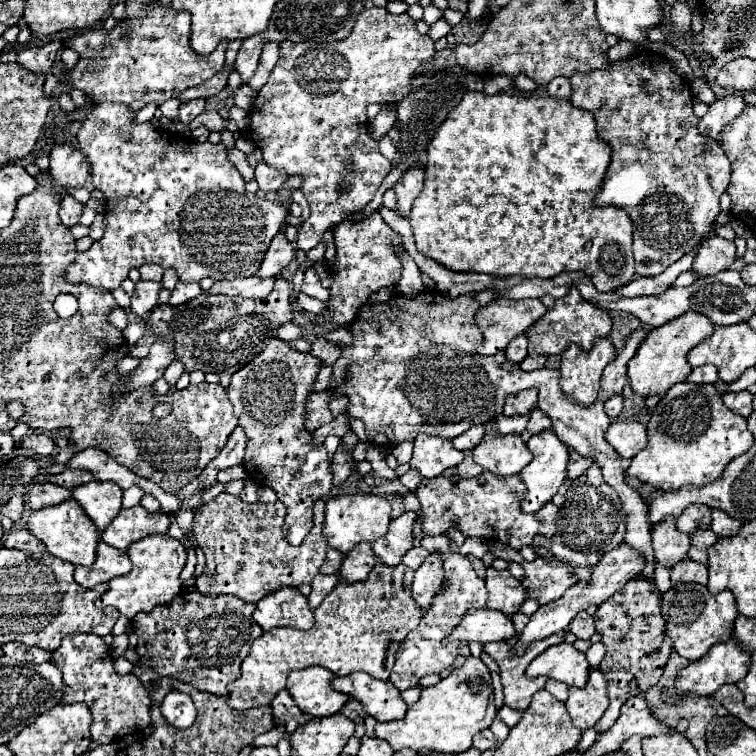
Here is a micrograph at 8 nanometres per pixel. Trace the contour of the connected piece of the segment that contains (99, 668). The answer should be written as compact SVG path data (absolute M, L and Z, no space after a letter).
M73 634L63 638L61 646L53 652L51 662L59 666L63 672L63 704L83 702L91 714L93 714L93 728L91 728L91 742L93 746L99 744L111 744L113 740L119 740L127 734L141 732L143 728L151 726L151 696L143 688L143 684L133 676L117 676L113 670L113 654L109 646L103 642L103 638L95 634Z

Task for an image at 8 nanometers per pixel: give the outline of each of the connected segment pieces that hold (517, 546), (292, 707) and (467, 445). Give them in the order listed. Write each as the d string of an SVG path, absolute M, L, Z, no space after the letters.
M483 472L479 478L467 478L457 482L453 482L447 476L437 476L421 480L415 494L425 514L423 532L427 536L445 534L453 524L457 524L461 534L467 538L477 536L485 540L499 540L519 552L523 546L531 546L537 534L553 538L553 534L557 532L557 514L561 508L553 502L547 502L543 506L543 512L523 512L519 504L519 500L523 500L523 480L519 480L519 476L503 478L491 472Z
M281 690L273 698L271 710L273 710L273 724L285 726L285 730L289 734L295 732L295 728L299 728L299 724L307 724L311 720L311 716L307 716L305 712L299 710L299 706L295 704L295 700L291 698L291 694L287 690Z
M485 426L469 428L467 432L463 432L461 436L457 436L457 438L453 440L453 446L455 446L457 450L473 450L473 448L481 442L483 434L485 434Z

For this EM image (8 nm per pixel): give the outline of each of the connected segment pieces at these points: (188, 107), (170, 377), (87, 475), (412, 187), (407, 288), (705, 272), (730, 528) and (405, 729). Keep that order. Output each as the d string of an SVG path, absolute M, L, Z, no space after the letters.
M191 100L179 108L179 120L183 124L189 124L193 118L197 118L205 110L205 100Z
M175 360L167 370L165 370L165 380L173 386L173 384L177 384L177 380L181 378L181 374L185 372L185 368L183 368L183 364L179 364L179 360Z
M65 470L65 472L57 474L57 476L49 476L49 480L53 484L59 484L59 486L71 490L71 488L77 488L79 484L93 482L95 478L91 476L91 472L85 472L85 470Z
M413 166L403 174L403 178L393 188L397 192L399 210L405 218L409 216L409 210L411 210L411 204L413 204L415 196L419 196L421 190L423 190L423 178L425 178L423 166Z
M399 248L397 254L399 254L401 264L403 264L403 276L397 284L397 292L406 297L416 297L426 290L422 282L422 273L419 270L411 270L413 260L405 254L405 250Z
M711 236L707 238L695 260L693 260L693 270L699 276L713 276L721 270L727 270L735 260L735 242L725 240L721 236Z
M713 510L713 522L711 522L711 530L719 536L719 538L727 538L727 536L735 536L735 532L739 532L743 522L727 516L725 512Z
M467 658L465 666L455 670L451 676L443 678L439 684L423 688L421 698L417 704L413 704L405 718L393 720L393 722L381 722L375 726L375 734L381 740L387 740L393 750L403 748L415 748L415 750L437 750L437 752L451 752L459 754L467 748L471 748L471 738L483 730L489 728L497 710L493 704L493 686L489 670L483 662L477 662L475 658Z

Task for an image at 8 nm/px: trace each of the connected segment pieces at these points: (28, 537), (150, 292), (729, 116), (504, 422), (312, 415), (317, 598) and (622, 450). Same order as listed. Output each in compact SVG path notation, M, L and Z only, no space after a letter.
M25 528L9 532L3 546L5 548L15 548L15 550L29 550L29 552L43 552L45 550L45 546Z
M139 280L135 286L135 292L131 296L131 312L137 316L149 314L157 306L157 296L159 296L161 284L159 282L145 282Z
M729 94L729 96L723 96L723 98L717 98L715 102L709 104L709 112L699 120L699 132L703 136L711 136L711 138L717 138L717 134L731 122L735 120L741 110L743 110L745 102L743 102L743 96L739 94Z
M499 414L497 416L497 428L501 434L521 434L527 426L527 420L529 420L529 414L523 414L523 416L503 416Z
M319 392L319 394L311 394L307 398L307 430L313 432L319 426L331 422L333 416L329 412L329 400L327 400L327 392Z
M317 574L313 578L313 582L311 582L313 590L309 594L309 606L311 606L311 610L315 610L323 602L323 598L335 588L337 582L339 582L337 576L325 576L325 574Z
M617 420L605 432L607 442L617 450L617 454L625 460L631 460L637 452L647 446L645 424L635 420Z

